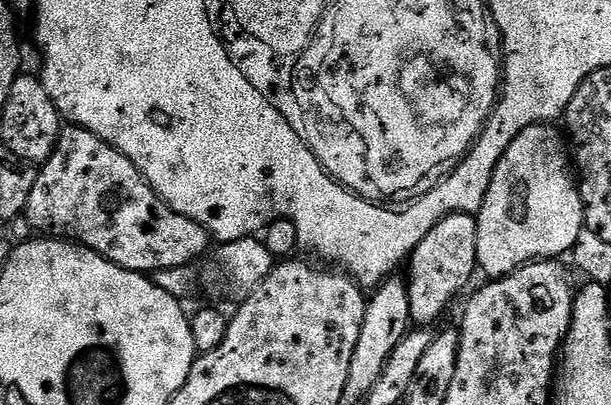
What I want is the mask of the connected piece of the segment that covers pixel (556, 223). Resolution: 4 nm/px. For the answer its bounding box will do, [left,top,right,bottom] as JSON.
[475,125,586,281]

